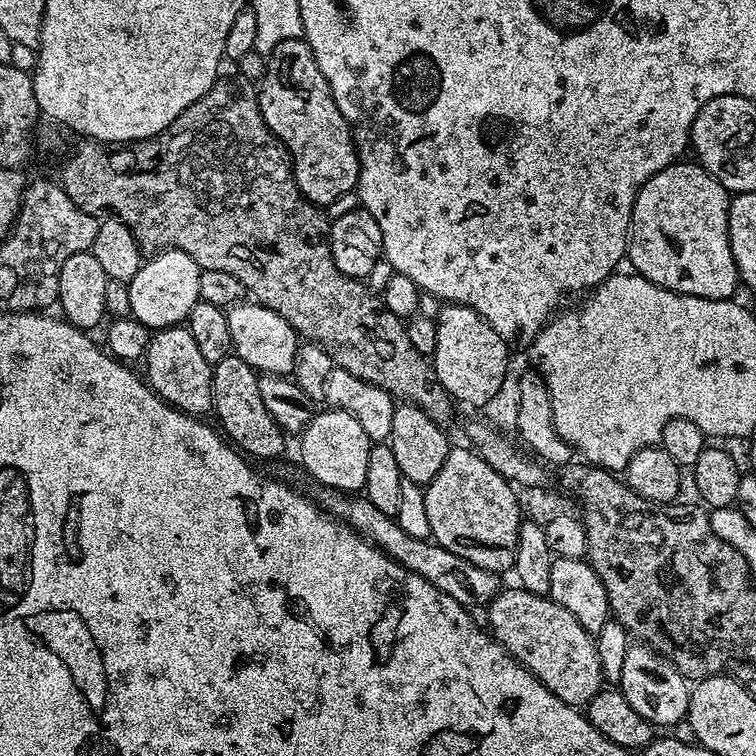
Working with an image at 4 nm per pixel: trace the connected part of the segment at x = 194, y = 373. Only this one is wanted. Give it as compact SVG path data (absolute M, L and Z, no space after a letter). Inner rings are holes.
M188 327L155 329L148 337L148 349L144 351L142 367L148 387L171 408L177 408L179 412L197 418L207 417L207 412L209 415L213 411L213 365L208 364L206 358L202 358Z

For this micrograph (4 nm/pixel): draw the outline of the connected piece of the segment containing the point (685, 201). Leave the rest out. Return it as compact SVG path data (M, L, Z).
M673 162L669 168L662 170L658 174L654 174L654 178L650 178L641 186L639 192L636 193L636 201L634 202L634 210L632 211L632 227L628 237L628 250L626 253L627 263L632 263L635 275L646 278L657 288L665 288L666 290L674 290L681 292L687 296L697 296L698 298L710 298L711 300L730 300L737 294L738 277L734 256L731 253L730 238L728 237L728 203L730 194L717 182L705 168L700 167L699 163L680 164L684 162Z

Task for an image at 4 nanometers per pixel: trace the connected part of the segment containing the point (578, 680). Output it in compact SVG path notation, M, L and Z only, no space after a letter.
M519 586L505 587L486 605L486 612L488 612L486 628L490 635L523 668L530 670L530 674L534 674L538 678L538 682L542 682L542 686L546 686L546 690L550 690L550 694L554 694L554 698L562 698L562 702L566 702L566 706L581 710L587 709L590 698L594 698L594 694L598 694L600 689L605 687L606 681L602 674L594 637L586 630L582 630L581 624L574 619L574 614L570 614L570 610L558 606L558 602L554 602L548 596L527 592L525 588Z

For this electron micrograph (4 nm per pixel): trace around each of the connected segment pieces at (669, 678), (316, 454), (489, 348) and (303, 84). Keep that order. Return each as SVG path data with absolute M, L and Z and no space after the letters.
M643 642L633 643L626 650L626 662L622 662L622 674L618 681L618 690L630 702L630 707L639 716L646 718L660 730L671 729L672 724L685 719L688 715L688 697L690 684L684 681L685 673L676 668L655 648Z
M341 408L317 411L312 421L299 433L300 460L304 468L313 477L315 483L325 484L343 492L359 493L366 482L366 465L374 443L362 430L362 426L353 416Z
M461 304L441 307L436 321L436 345L430 357L438 382L453 401L464 404L488 404L500 392L508 376L510 345L474 310Z
M301 38L281 42L274 46L274 50L266 59L265 74L258 81L264 124L279 138L291 156L292 176L305 200L317 206L332 204L335 200L342 199L348 191L351 193L360 177L360 159L356 153L356 143L352 141L352 128L346 118L342 118L342 110L338 110L334 94L330 94L330 86L326 78L322 78L322 70L318 70L318 62L314 62L314 54L305 40Z

